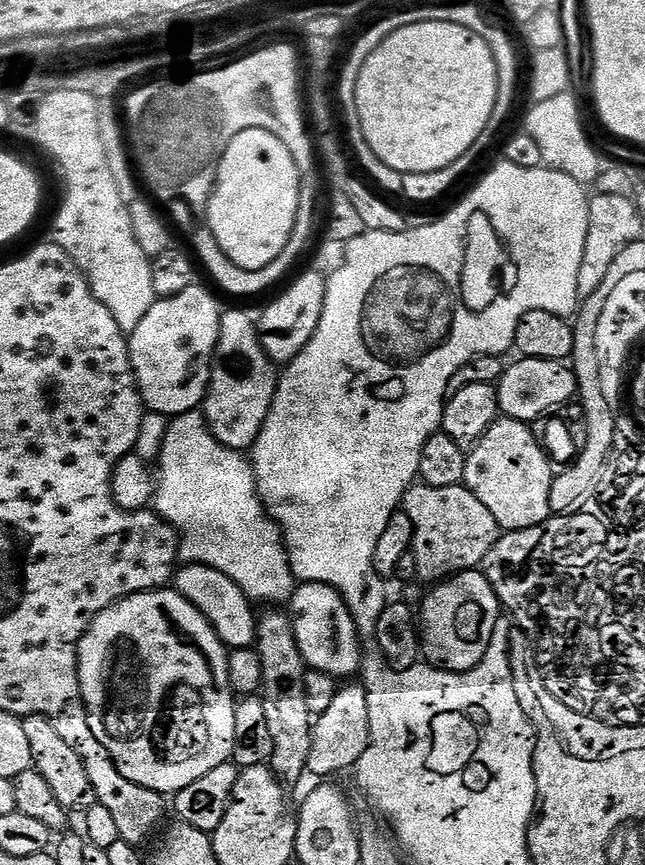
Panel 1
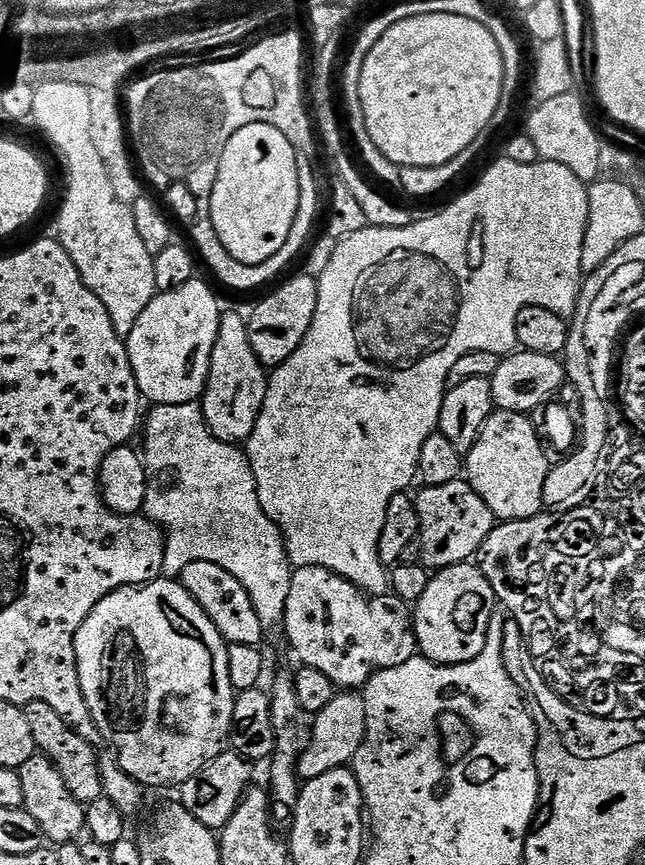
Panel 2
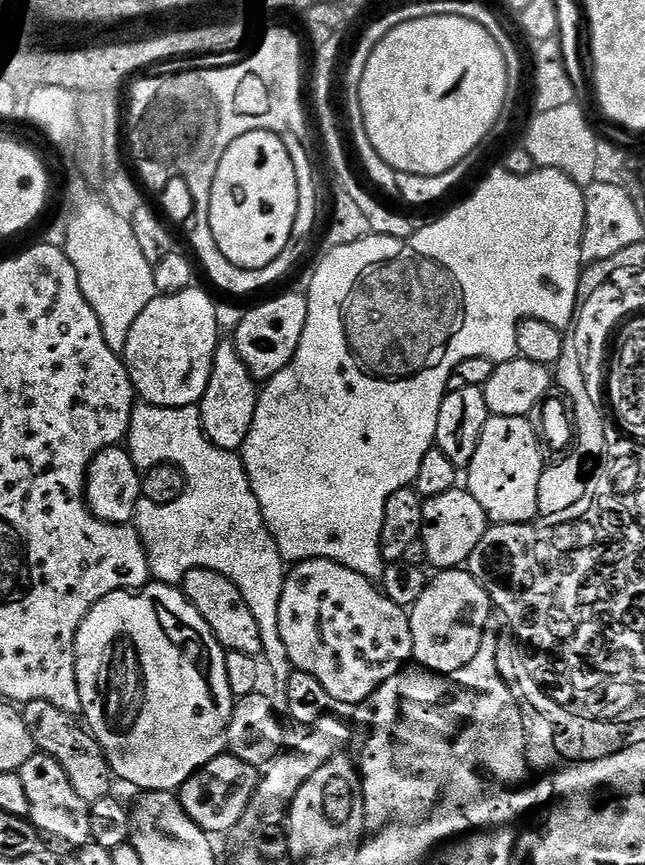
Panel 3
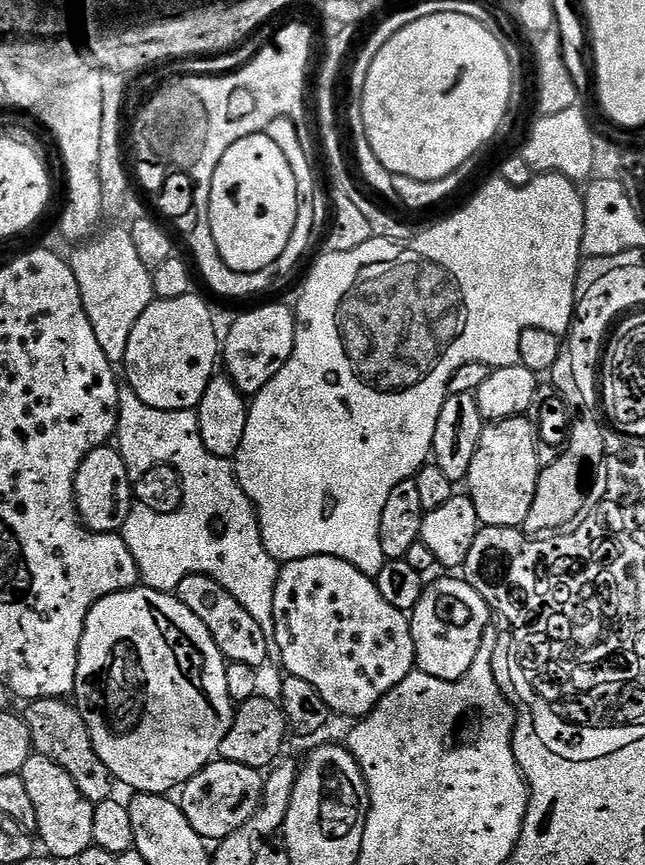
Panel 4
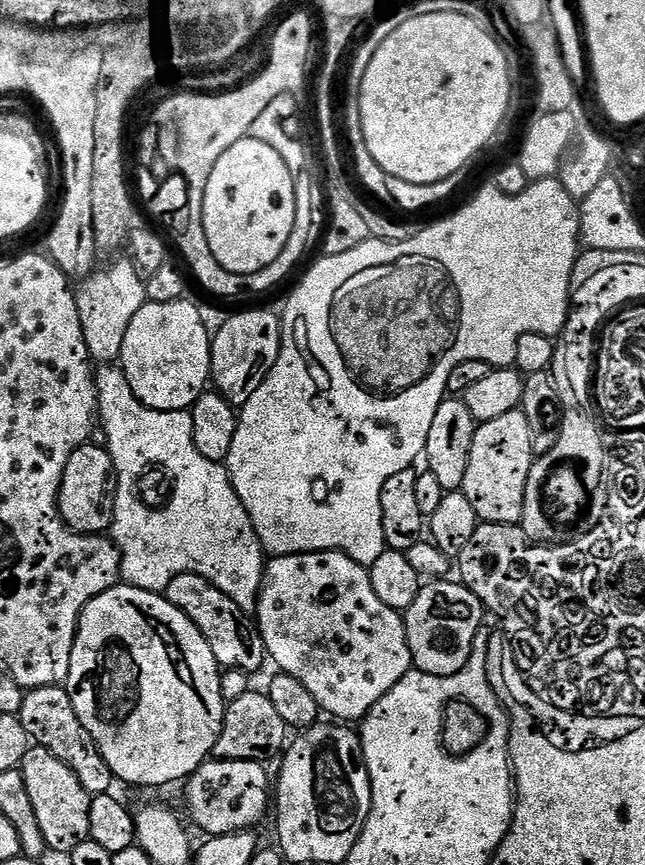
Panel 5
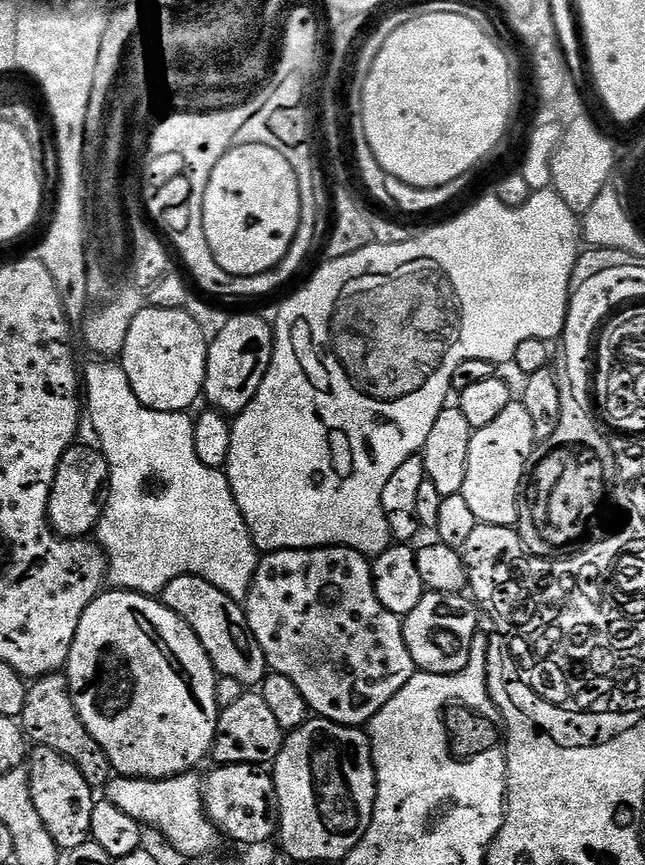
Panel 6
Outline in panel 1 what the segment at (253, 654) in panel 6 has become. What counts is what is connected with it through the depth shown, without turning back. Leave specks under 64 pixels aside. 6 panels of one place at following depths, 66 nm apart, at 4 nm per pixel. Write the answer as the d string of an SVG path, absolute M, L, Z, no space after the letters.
M185 563L183 567L175 573L175 591L186 597L208 619L208 625L216 631L216 637L229 649L253 647L258 619L257 613L252 613L253 601L233 580L226 578L222 570L214 570L214 566Z

